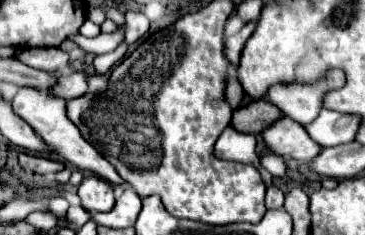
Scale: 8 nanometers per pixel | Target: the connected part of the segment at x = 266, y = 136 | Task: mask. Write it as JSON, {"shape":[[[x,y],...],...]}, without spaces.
{"shape":[[[279,118],[271,126],[267,126],[261,132],[261,140],[269,152],[301,162],[309,162],[309,158],[313,158],[317,150],[321,150],[321,146],[317,146],[305,134],[305,128],[297,126],[297,122],[289,118]]]}

